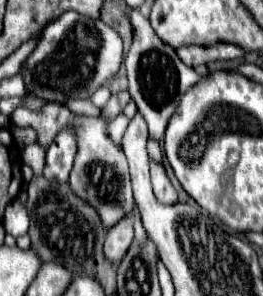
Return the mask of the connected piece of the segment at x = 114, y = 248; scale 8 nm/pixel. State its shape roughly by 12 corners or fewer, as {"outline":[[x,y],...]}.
{"outline":[[127,216],[105,236],[105,258],[117,266],[133,240]]}

